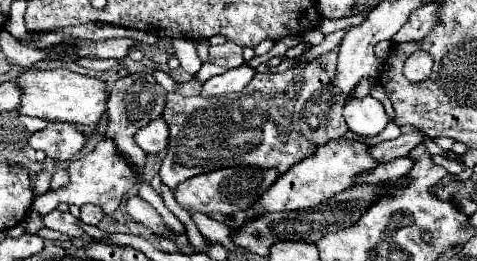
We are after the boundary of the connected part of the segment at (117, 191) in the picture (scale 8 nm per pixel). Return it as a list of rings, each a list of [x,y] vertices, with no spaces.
[[[103,139],[91,153],[87,153],[85,157],[81,157],[77,161],[71,161],[69,175],[71,175],[71,183],[67,187],[49,190],[38,196],[34,199],[32,209],[41,215],[46,215],[59,203],[69,203],[69,205],[79,205],[79,207],[85,203],[93,203],[93,205],[99,205],[105,213],[113,213],[121,205],[123,195],[137,181],[137,173],[133,171],[133,167],[129,167],[129,163],[123,159],[123,155],[117,153],[117,145],[113,143],[113,139]]]

